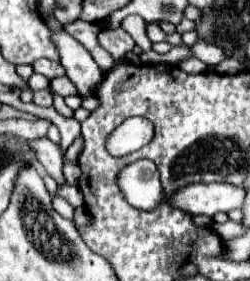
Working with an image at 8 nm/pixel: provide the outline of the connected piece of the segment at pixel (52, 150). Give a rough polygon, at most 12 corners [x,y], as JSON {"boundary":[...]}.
{"boundary":[[48,137],[30,141],[46,173],[66,185],[62,153]]}

